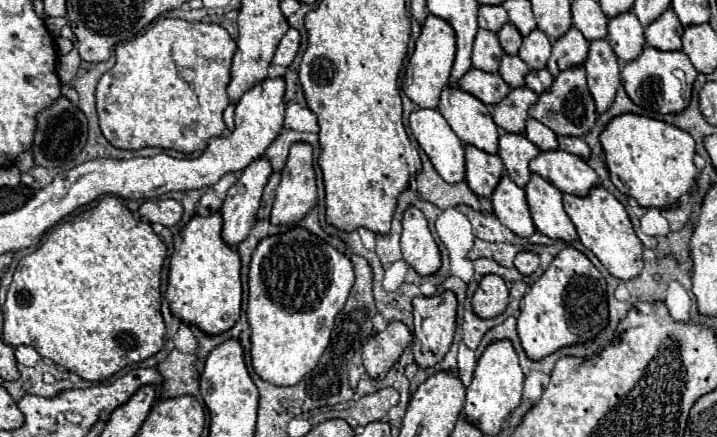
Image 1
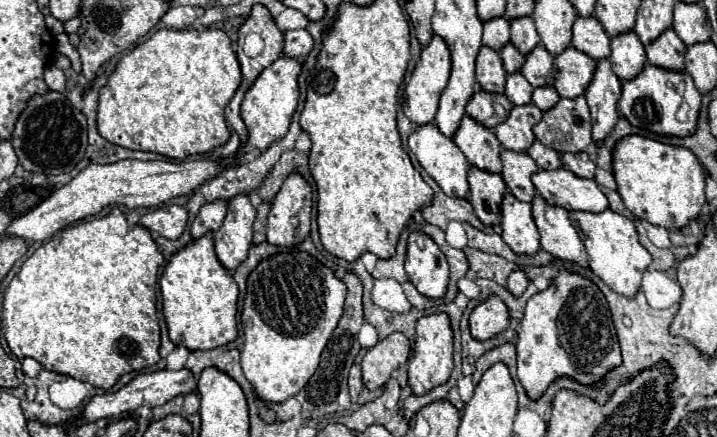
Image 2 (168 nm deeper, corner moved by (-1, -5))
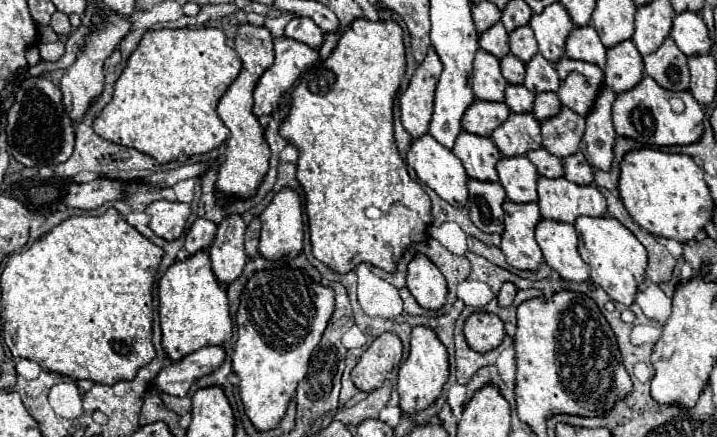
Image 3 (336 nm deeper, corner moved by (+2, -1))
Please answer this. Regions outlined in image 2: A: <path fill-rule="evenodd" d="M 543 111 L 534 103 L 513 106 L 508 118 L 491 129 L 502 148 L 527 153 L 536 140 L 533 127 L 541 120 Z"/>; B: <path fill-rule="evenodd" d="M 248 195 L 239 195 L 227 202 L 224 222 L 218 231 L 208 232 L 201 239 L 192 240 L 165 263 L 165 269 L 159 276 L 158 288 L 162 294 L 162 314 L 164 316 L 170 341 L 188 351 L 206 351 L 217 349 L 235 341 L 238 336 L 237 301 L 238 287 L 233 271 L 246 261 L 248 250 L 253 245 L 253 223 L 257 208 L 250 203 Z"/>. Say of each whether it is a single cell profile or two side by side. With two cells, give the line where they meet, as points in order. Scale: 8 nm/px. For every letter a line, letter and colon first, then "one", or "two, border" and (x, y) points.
A: one
B: two, border (213, 234), (215, 255), (231, 273)

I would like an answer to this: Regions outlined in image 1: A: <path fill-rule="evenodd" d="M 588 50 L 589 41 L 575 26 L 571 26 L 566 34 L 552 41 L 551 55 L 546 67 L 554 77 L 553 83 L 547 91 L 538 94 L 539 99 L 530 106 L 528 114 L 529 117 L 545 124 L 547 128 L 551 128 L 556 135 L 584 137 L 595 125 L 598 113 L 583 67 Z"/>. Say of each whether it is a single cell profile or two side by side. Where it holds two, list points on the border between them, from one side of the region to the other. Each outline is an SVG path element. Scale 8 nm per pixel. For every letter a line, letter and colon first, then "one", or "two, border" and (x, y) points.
A: two, border (582, 65), (579, 63), (566, 67), (554, 77)

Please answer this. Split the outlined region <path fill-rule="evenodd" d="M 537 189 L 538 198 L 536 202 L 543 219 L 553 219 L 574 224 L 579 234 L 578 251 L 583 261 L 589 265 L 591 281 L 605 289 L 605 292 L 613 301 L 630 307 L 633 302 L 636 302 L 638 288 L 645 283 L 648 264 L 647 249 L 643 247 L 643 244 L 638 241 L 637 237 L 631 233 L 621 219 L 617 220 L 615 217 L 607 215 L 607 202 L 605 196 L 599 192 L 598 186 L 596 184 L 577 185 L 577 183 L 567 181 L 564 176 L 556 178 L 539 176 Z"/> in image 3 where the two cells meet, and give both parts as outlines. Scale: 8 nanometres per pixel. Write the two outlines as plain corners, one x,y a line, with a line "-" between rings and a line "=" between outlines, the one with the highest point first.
539,176
537,206
543,219
574,224
581,216
604,217
608,214
605,196
596,184
577,185
564,176
=
581,216
576,219
574,226
579,234
578,251
583,261
589,265
591,281
605,289
613,301
630,307
633,302
636,302
638,288
645,283
647,249
624,222
615,217

